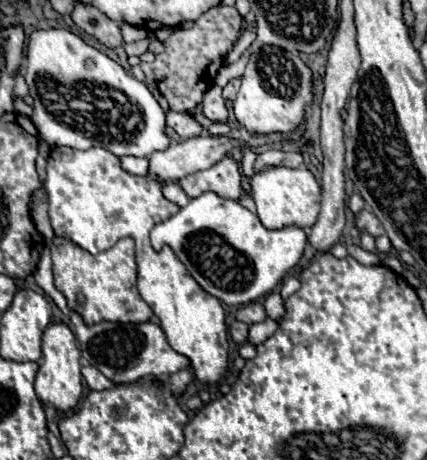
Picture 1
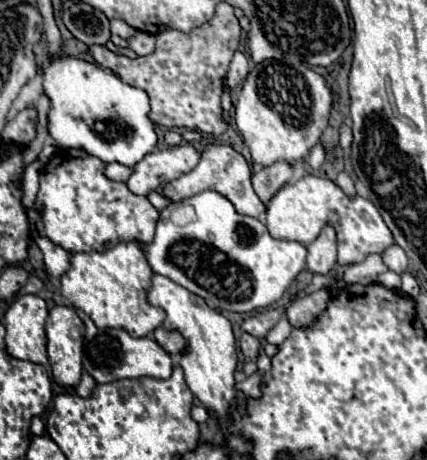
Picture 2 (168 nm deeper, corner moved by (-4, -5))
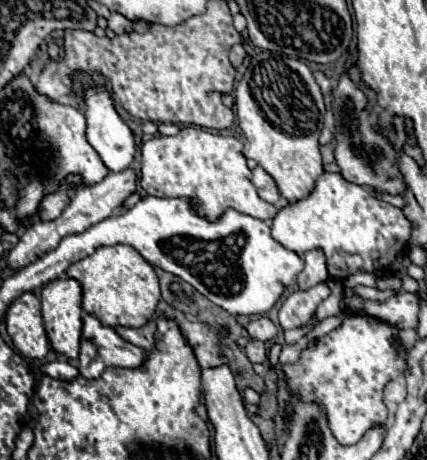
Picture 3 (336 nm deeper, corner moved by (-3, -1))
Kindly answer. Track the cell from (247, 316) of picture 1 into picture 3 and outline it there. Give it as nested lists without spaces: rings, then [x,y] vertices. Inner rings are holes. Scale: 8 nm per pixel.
[[[260,317],[260,319],[252,319],[248,323],[248,333],[252,339],[258,339],[258,341],[270,341],[276,337],[278,329],[276,325],[270,321],[270,317]]]

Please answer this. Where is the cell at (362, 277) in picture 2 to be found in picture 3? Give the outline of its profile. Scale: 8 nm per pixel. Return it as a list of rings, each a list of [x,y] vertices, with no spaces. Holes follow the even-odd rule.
[[[356,271],[356,273],[352,273],[350,277],[344,279],[344,285],[346,287],[356,287],[356,285],[374,287],[376,285],[376,275],[374,273],[368,273],[368,271]]]

